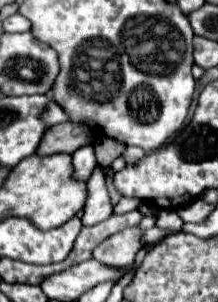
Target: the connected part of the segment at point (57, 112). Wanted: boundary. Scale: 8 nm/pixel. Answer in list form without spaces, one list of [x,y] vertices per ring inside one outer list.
[[[49,103],[47,111],[43,113],[43,119],[47,121],[47,125],[55,125],[55,123],[61,123],[61,121],[67,121],[67,113],[63,113],[63,109],[57,105],[57,103]]]

